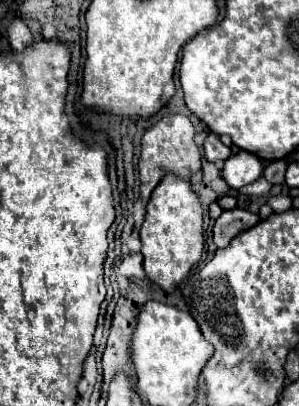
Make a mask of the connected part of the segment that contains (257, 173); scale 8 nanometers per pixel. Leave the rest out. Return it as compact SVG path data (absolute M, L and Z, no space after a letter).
M241 150L239 154L231 156L225 162L221 174L223 174L223 180L233 190L239 190L241 186L251 184L251 182L255 182L255 180L259 180L263 176L263 164L255 154L249 154L249 152Z

